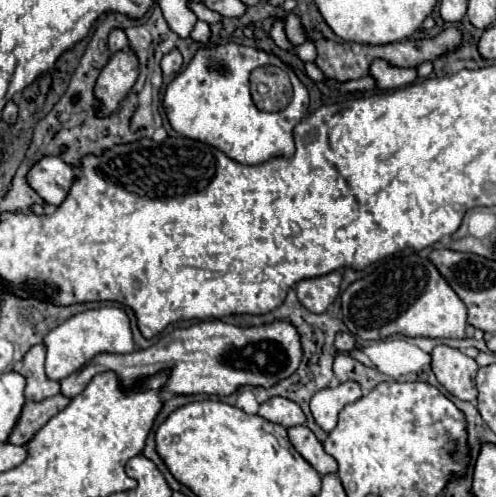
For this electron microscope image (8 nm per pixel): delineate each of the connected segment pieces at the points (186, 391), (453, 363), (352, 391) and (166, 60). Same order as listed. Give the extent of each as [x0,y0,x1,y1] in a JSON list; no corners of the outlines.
[[61,321,303,397],[431,345,477,401],[311,381,363,433],[161,49,183,75]]

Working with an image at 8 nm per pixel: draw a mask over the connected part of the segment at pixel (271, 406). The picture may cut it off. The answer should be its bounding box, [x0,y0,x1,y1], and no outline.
[259,397,305,427]

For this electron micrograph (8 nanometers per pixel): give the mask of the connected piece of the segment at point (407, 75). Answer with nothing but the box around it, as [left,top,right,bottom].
[371,59,417,89]

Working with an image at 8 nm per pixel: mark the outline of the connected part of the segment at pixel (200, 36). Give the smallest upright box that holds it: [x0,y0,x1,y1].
[191,21,211,43]

